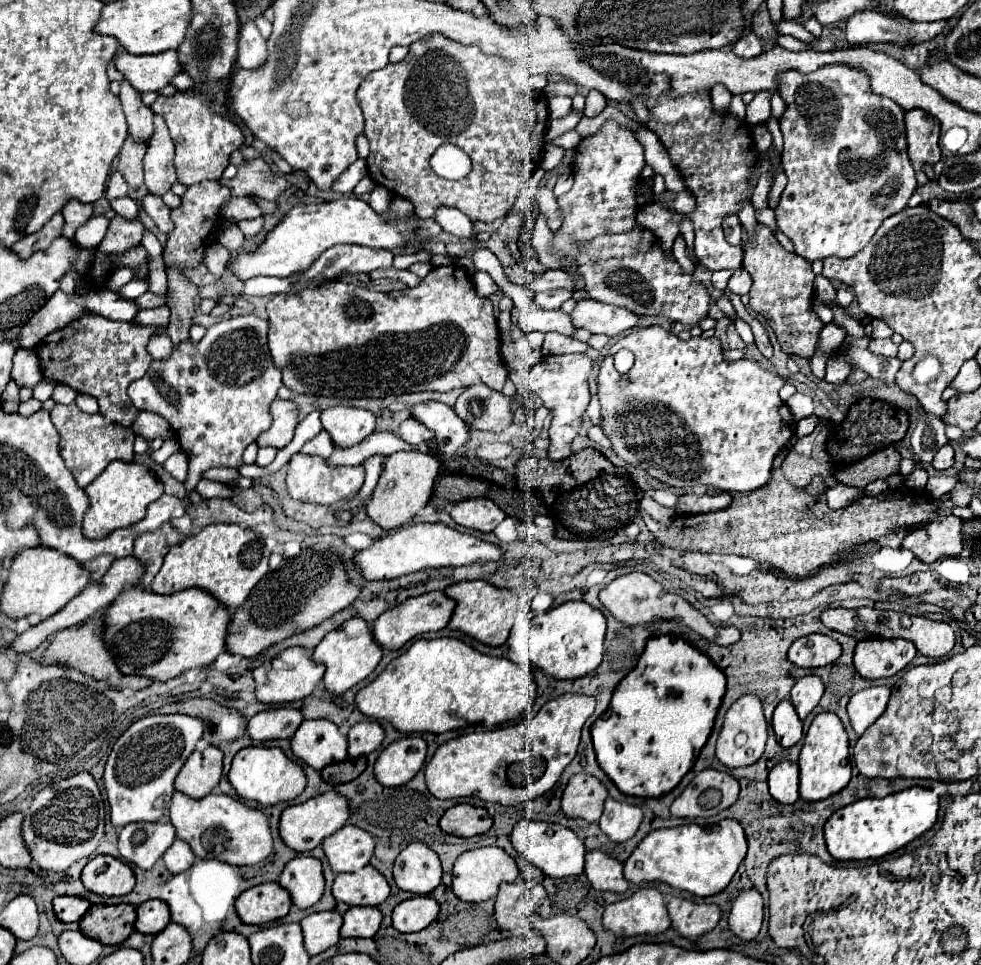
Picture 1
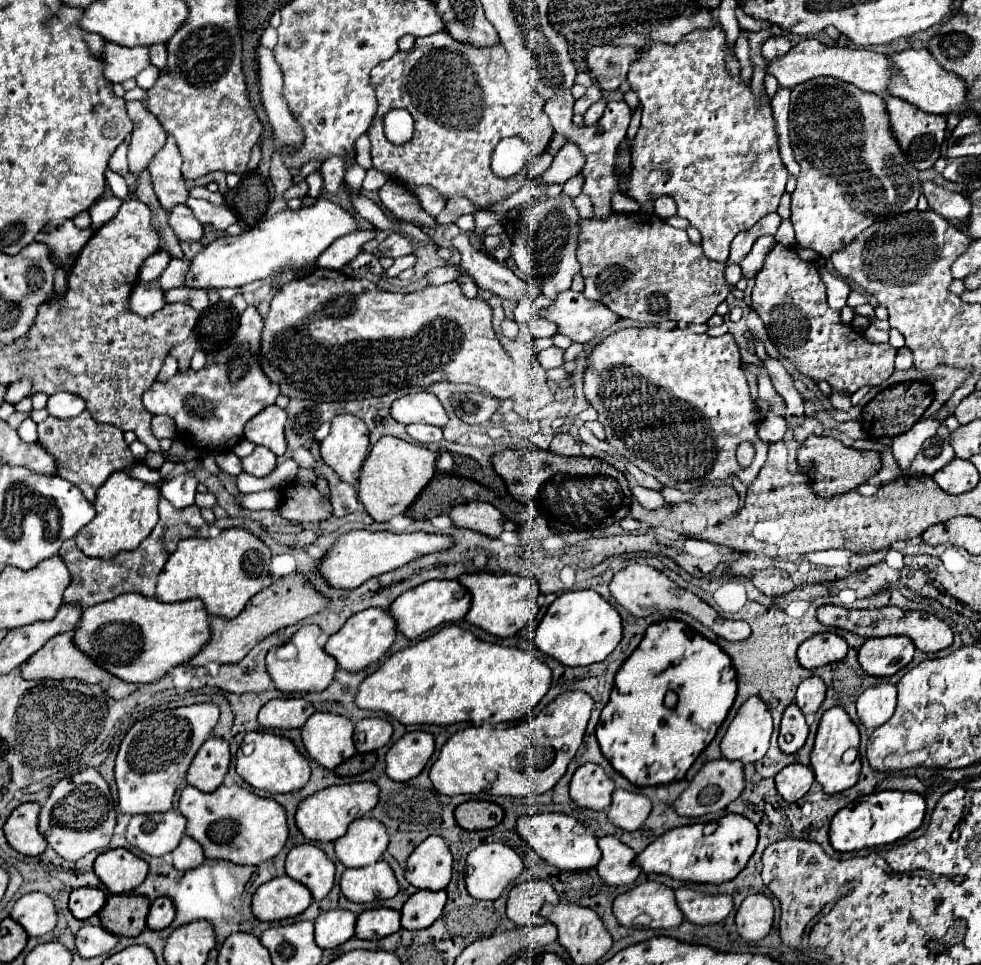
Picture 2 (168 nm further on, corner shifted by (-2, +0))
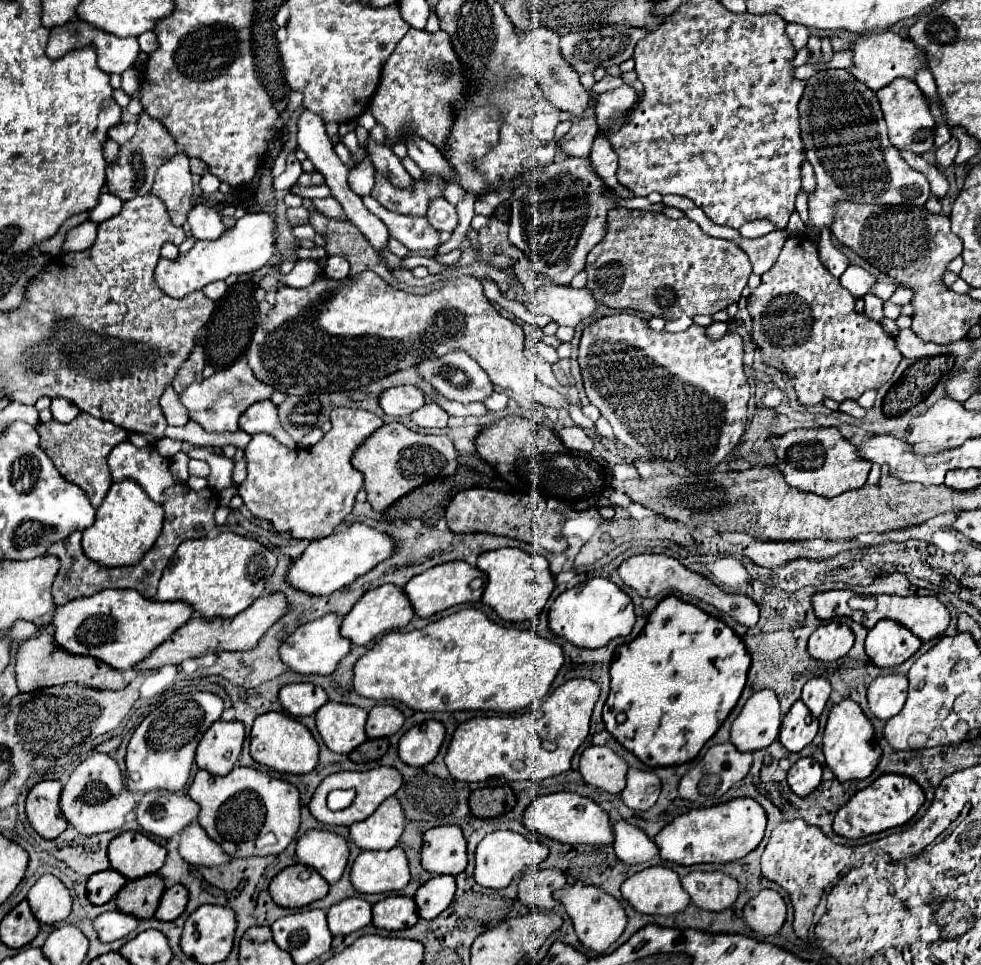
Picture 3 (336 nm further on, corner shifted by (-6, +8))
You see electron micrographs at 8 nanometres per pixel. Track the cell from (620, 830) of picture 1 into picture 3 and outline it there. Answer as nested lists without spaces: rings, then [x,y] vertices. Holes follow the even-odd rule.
[[[629,768],[627,786],[621,792],[621,798],[633,810],[649,810],[657,802],[659,792],[661,792],[661,780],[657,774]]]

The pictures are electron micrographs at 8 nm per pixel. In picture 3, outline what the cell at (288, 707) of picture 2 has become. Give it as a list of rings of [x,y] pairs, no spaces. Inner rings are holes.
[[[311,682],[283,686],[279,692],[279,698],[281,698],[283,710],[297,718],[315,714],[329,700],[327,692],[321,686],[315,686]]]

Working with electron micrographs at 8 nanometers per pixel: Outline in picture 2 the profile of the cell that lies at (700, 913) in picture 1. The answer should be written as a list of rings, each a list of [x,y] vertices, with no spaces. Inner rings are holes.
[[[685,888],[675,890],[675,900],[685,920],[697,926],[719,924],[733,908],[733,898],[727,894],[703,894]]]

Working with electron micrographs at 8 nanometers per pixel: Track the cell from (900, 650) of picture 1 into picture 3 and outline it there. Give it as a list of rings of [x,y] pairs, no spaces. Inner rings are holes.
[[[889,620],[877,622],[869,630],[865,640],[867,656],[879,668],[891,668],[903,664],[919,650],[919,646],[921,640],[911,630]]]

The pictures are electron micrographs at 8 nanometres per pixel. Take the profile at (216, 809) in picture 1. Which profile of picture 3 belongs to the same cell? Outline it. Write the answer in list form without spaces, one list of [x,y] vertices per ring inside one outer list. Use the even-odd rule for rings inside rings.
[[[235,766],[227,776],[213,776],[207,770],[199,770],[189,786],[189,796],[201,806],[199,824],[205,828],[211,840],[215,840],[233,858],[251,858],[283,852],[295,838],[301,822],[301,798],[299,790],[267,772],[247,766]],[[273,832],[277,844],[265,850],[255,848],[259,834]]]

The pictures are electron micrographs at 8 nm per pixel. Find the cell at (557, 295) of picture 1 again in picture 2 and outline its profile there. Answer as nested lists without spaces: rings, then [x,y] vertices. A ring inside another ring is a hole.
[[[569,196],[545,198],[539,204],[535,202],[523,216],[523,224],[519,236],[513,242],[513,258],[517,266],[525,274],[537,274],[535,282],[541,286],[543,294],[553,300],[557,294],[571,288],[573,276],[579,272],[579,264],[575,260],[575,244],[577,244],[577,222],[579,212],[573,206]]]

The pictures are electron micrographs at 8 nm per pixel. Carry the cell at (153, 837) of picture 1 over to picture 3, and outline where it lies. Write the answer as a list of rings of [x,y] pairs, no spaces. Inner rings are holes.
[[[151,790],[141,798],[135,814],[145,832],[171,838],[197,818],[199,806],[185,792],[169,794],[167,790]]]

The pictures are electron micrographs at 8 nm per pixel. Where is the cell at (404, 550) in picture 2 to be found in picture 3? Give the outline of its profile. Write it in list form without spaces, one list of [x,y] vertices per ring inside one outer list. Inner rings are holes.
[[[353,524],[345,532],[335,532],[331,536],[313,540],[299,558],[291,562],[291,568],[287,572],[287,582],[309,596],[329,596],[339,588],[349,586],[359,576],[367,574],[373,566],[383,562],[393,554],[395,542],[383,534],[377,532],[365,524]]]

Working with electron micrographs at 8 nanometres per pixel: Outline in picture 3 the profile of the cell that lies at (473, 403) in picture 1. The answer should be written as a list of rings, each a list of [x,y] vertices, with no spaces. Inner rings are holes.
[[[457,350],[455,354],[445,354],[445,356],[421,360],[421,362],[417,362],[417,372],[439,394],[447,396],[449,400],[463,402],[463,404],[467,404],[467,402],[483,402],[493,392],[493,384],[487,378],[485,370],[481,370],[481,366],[477,366],[477,362],[473,358],[469,358],[469,354],[465,354],[461,350]]]

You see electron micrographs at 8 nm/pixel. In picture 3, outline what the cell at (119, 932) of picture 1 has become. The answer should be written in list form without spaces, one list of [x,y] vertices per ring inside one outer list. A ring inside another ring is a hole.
[[[149,874],[139,880],[129,880],[117,894],[115,902],[121,912],[147,920],[155,914],[159,898],[165,892],[165,880],[159,874]]]

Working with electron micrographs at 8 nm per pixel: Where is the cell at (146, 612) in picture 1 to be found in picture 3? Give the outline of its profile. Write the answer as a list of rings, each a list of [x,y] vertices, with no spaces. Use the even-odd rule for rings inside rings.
[[[101,590],[89,598],[77,598],[73,602],[67,602],[65,606],[55,608],[51,620],[51,624],[55,626],[53,642],[69,654],[91,656],[105,662],[107,666],[113,666],[115,670],[125,672],[131,670],[143,658],[147,658],[163,640],[167,640],[179,626],[183,626],[191,618],[191,614],[193,608],[185,602],[157,602],[143,598],[135,590]]]

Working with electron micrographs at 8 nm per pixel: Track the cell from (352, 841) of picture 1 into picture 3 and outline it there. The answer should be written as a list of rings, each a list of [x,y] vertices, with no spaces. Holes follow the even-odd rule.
[[[391,796],[369,818],[351,826],[351,840],[361,850],[389,850],[399,844],[405,822],[401,804]]]

